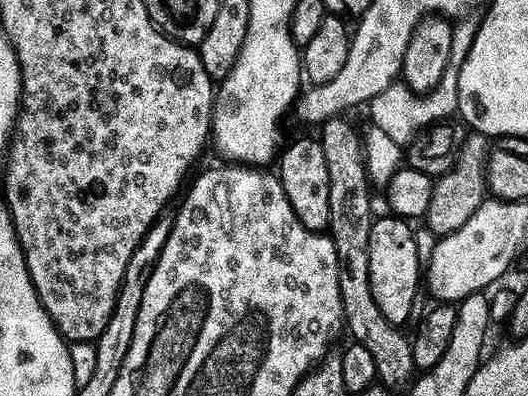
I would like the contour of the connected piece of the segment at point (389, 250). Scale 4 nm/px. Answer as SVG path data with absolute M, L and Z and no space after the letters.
M398 215L379 217L374 222L369 237L369 279L373 299L381 314L391 325L403 327L415 313L415 300L421 293L421 261L419 265L419 241L408 222Z

